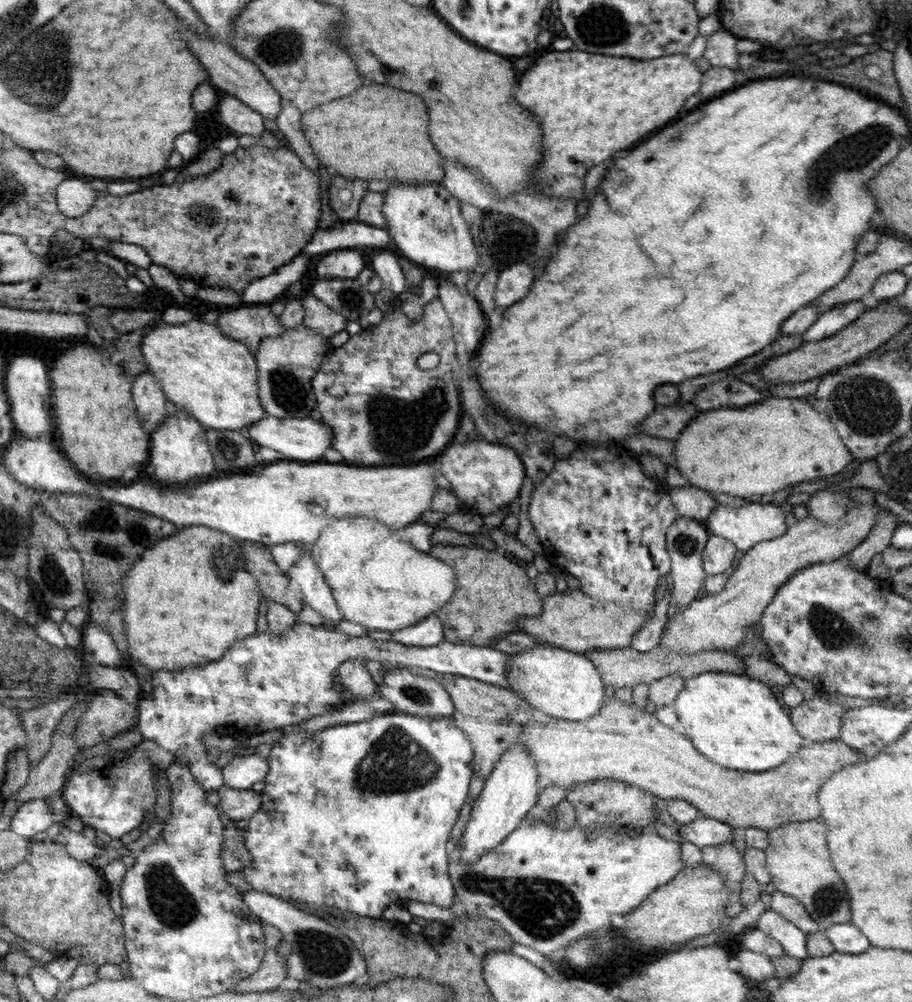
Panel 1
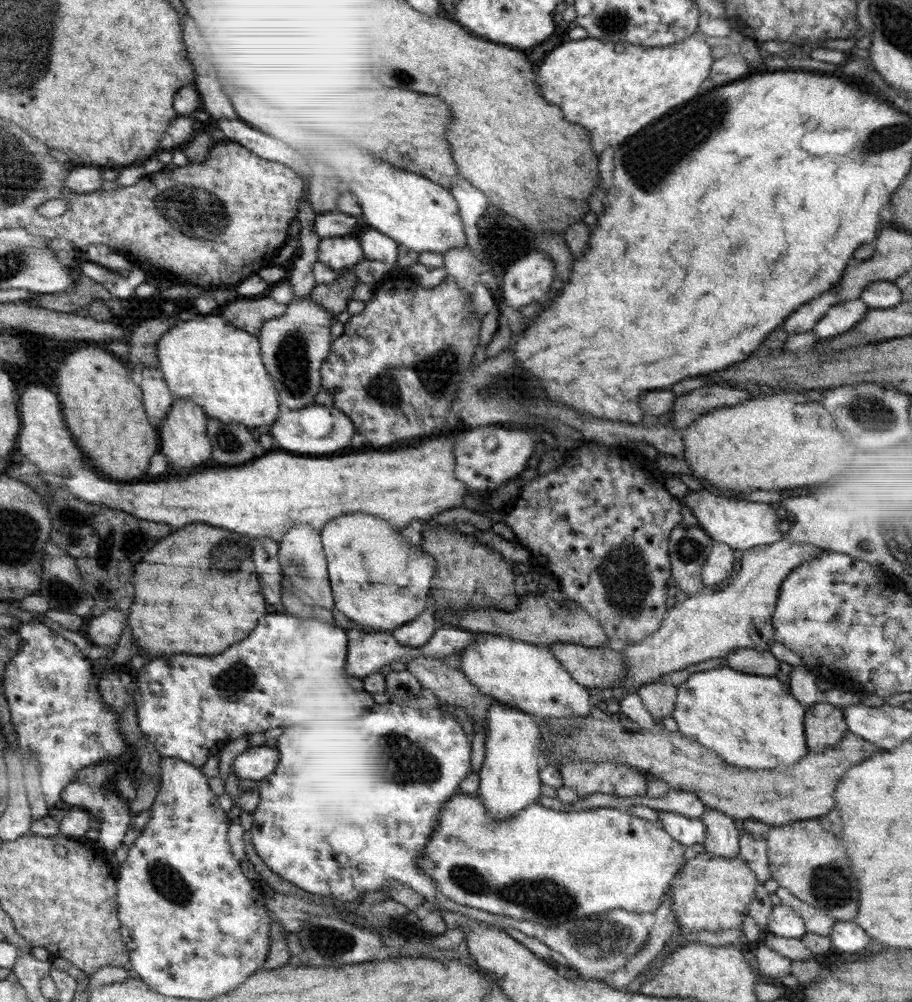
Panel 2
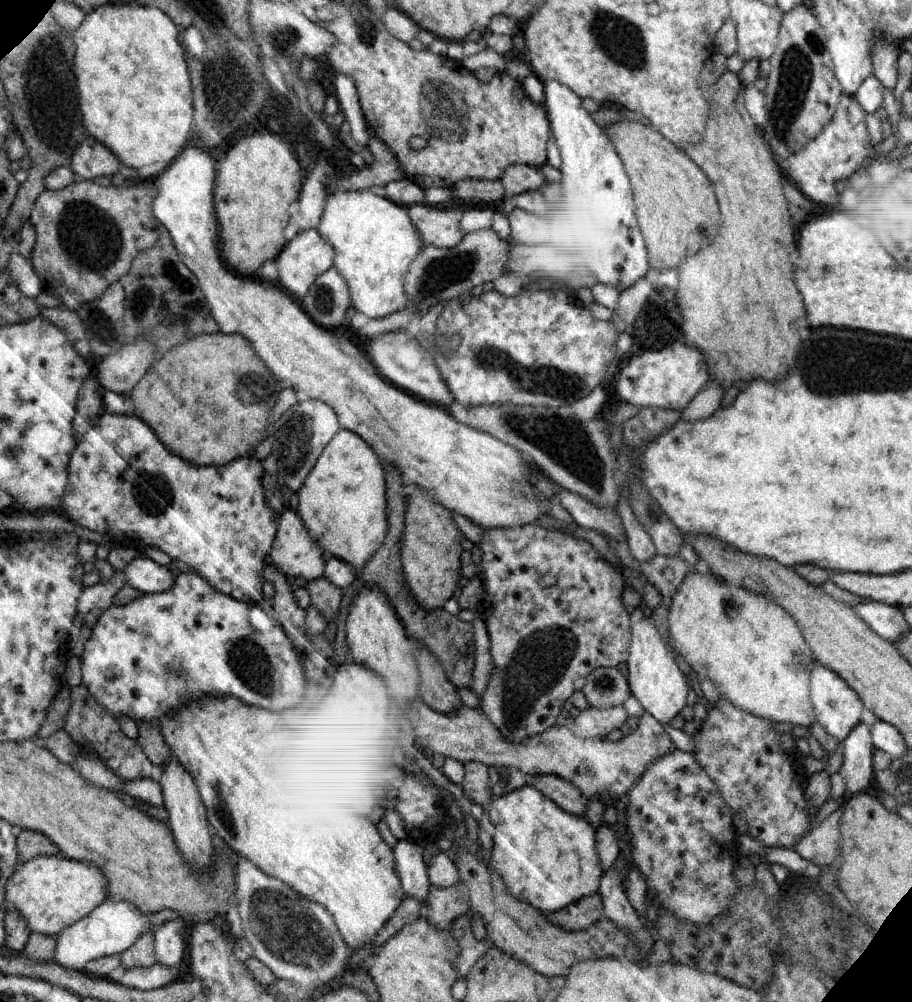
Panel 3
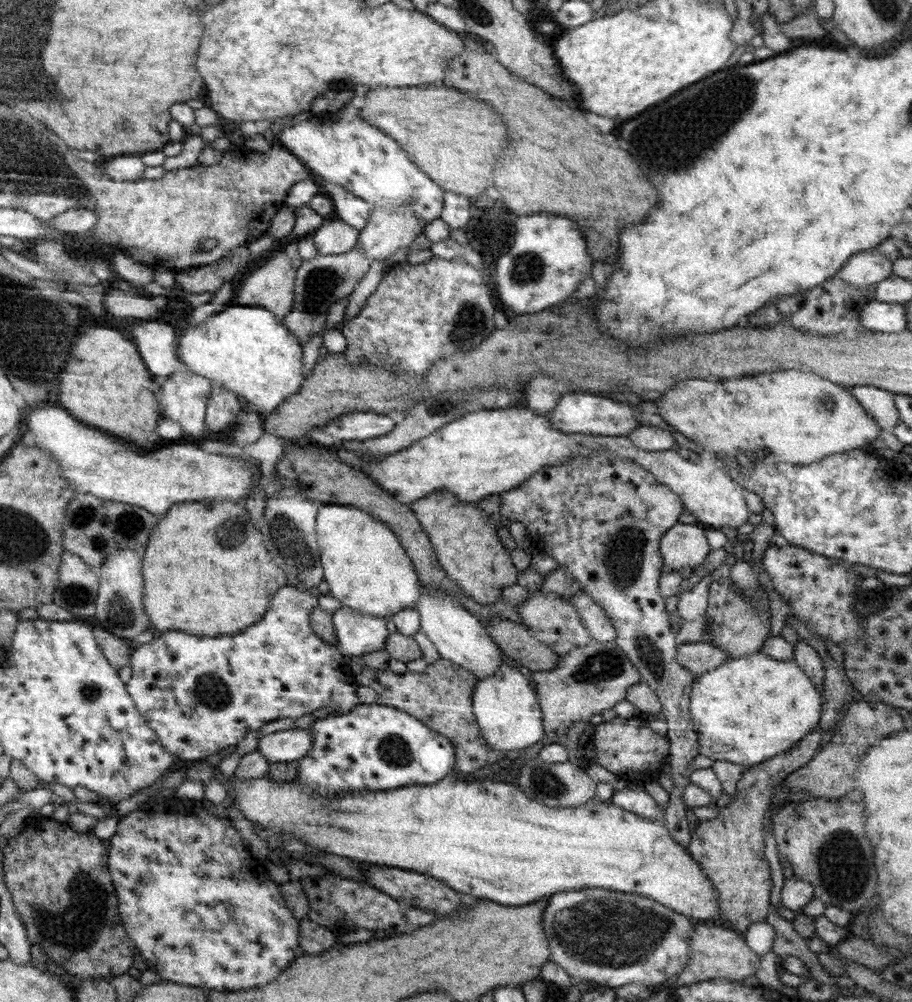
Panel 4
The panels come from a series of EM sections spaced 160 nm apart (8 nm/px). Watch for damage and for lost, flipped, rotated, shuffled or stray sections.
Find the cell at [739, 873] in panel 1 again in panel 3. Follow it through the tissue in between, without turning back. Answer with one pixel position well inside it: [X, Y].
[445, 904]

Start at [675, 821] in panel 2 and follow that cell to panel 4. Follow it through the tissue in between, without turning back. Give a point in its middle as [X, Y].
[641, 803]

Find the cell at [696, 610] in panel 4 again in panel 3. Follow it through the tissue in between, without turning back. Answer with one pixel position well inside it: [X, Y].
[591, 723]

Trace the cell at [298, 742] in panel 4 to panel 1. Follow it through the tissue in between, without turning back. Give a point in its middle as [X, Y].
[241, 772]

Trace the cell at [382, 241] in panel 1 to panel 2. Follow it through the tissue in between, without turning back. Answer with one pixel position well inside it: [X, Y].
[335, 224]

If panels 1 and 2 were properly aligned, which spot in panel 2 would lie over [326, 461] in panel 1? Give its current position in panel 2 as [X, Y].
[329, 456]

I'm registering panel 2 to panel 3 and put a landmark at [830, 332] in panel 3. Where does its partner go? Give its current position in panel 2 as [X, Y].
[634, 131]

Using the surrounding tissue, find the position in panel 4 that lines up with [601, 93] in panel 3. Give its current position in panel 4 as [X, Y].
[305, 95]

